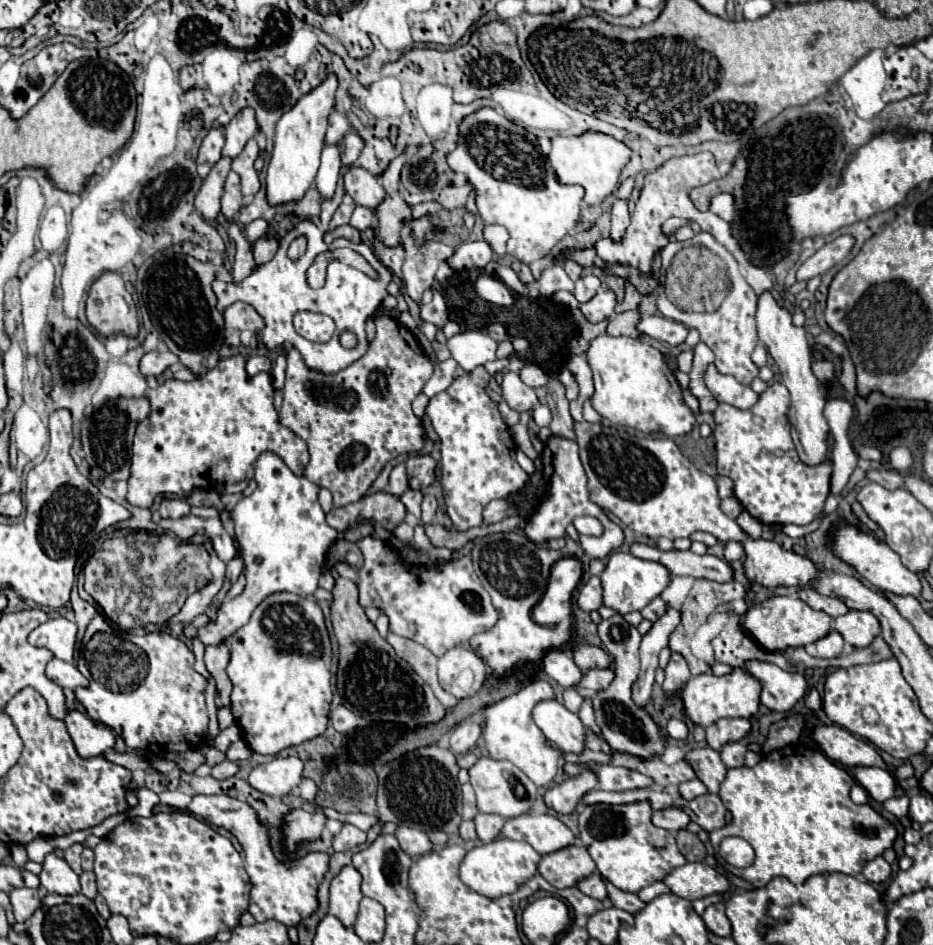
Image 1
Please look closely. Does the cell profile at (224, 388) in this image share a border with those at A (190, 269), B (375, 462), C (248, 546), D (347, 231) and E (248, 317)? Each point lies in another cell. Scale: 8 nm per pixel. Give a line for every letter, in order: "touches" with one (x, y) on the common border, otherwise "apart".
A: touches (208, 370)
B: touches (299, 437)
C: touches (280, 458)
D: apart
E: apart

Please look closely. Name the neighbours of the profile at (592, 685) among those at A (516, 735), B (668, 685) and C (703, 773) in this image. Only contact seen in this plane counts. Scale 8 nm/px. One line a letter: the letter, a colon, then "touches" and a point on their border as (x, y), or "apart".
A: apart
B: apart
C: apart

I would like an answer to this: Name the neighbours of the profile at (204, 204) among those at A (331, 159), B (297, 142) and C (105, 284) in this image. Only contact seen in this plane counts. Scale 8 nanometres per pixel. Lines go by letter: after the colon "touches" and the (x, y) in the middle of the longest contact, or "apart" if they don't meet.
A: apart
B: apart
C: apart

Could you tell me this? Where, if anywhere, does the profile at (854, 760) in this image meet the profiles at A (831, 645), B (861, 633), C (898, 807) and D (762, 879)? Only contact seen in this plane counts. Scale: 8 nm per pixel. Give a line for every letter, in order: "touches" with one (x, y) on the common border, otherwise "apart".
A: apart
B: apart
C: apart
D: touches (831, 760)

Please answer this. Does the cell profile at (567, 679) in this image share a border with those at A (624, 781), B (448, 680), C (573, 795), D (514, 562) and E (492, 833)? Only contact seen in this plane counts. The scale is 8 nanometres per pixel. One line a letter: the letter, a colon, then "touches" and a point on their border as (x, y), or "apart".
A: apart
B: apart
C: apart
D: touches (548, 651)
E: apart

